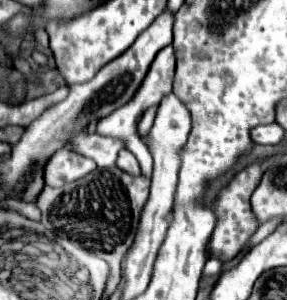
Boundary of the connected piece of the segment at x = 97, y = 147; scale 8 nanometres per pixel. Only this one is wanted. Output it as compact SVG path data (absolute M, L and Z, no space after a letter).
M85 131L85 133L77 133L77 137L73 137L73 141L69 141L69 149L79 155L91 157L97 163L97 167L103 169L103 167L115 165L117 153L121 149L125 149L125 143L111 139L111 137L101 137L99 133Z

